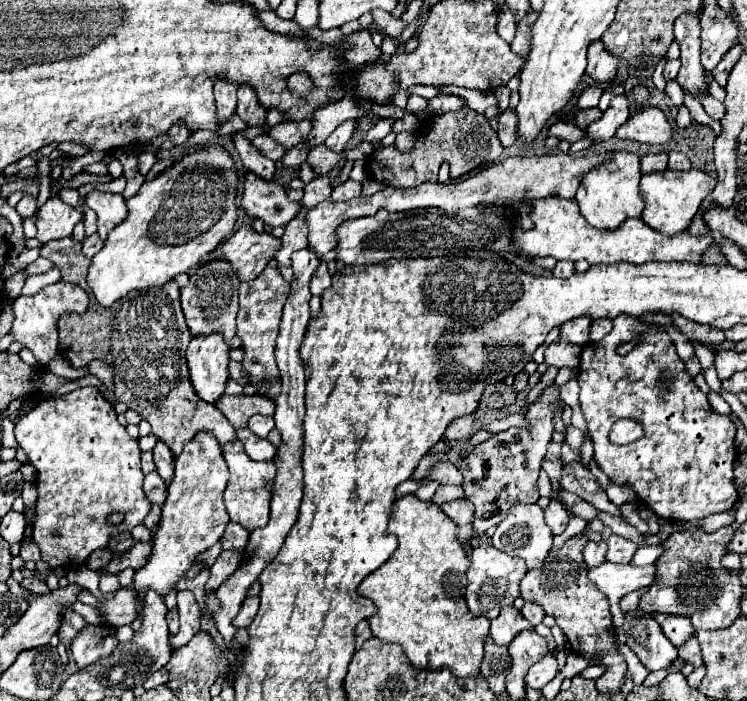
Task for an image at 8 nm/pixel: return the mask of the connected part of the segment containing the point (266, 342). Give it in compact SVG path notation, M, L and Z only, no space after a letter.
M268 265L256 279L240 283L240 311L238 311L238 329L236 335L242 341L242 351L244 351L244 361L242 367L250 379L250 383L258 389L266 389L266 395L270 399L276 399L282 391L280 383L280 369L276 365L276 337L278 337L278 325L280 325L280 315L284 309L284 303L290 293L290 283L282 279L278 273L278 267Z

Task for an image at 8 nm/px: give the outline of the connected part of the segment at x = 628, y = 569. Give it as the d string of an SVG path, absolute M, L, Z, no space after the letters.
M604 561L600 567L588 569L588 579L598 585L598 589L608 597L614 617L614 627L620 629L625 616L618 601L622 595L636 591L640 587L648 587L654 581L654 567L632 567L632 565L616 565Z

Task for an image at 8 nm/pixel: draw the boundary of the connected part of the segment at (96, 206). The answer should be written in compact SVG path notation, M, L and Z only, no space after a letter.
M90 191L86 195L86 205L98 215L98 235L102 237L102 241L120 221L128 217L126 201L120 193Z

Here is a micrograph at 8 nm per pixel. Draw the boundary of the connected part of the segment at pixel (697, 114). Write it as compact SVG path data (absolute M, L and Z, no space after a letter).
M687 92L684 93L684 105L688 107L692 119L704 125L708 125L708 127L714 131L715 136L718 136L721 131L720 122L714 122L714 120L704 111L701 103L697 101L697 99L693 98Z

